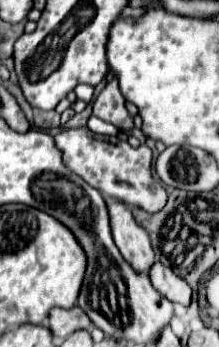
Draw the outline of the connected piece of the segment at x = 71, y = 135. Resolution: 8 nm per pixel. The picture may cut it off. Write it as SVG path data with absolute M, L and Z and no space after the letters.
M87 127L63 129L55 135L55 145L63 153L63 165L77 173L91 187L99 189L107 197L115 197L133 207L141 207L149 213L159 211L167 203L167 193L153 177L153 153L147 145L133 149L127 141L93 133Z

